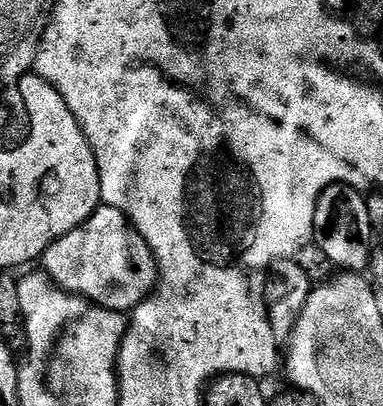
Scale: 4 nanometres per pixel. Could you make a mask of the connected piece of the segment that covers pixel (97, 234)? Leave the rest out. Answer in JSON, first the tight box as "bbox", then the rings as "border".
{"bbox":[42,204,158,315],"border":[[[101,204],[88,221],[62,235],[44,252],[42,269],[56,288],[125,315],[131,314],[158,288],[156,260],[150,247],[140,232],[129,225],[122,211],[106,204]]]}

